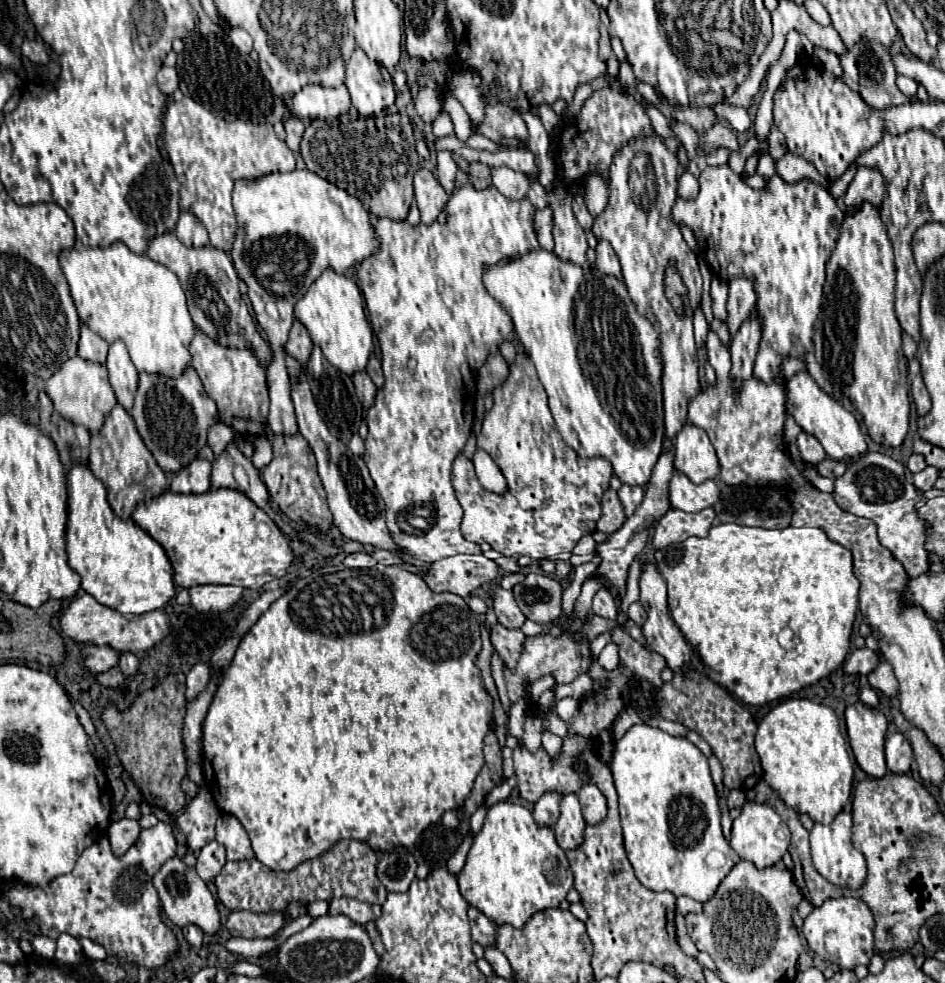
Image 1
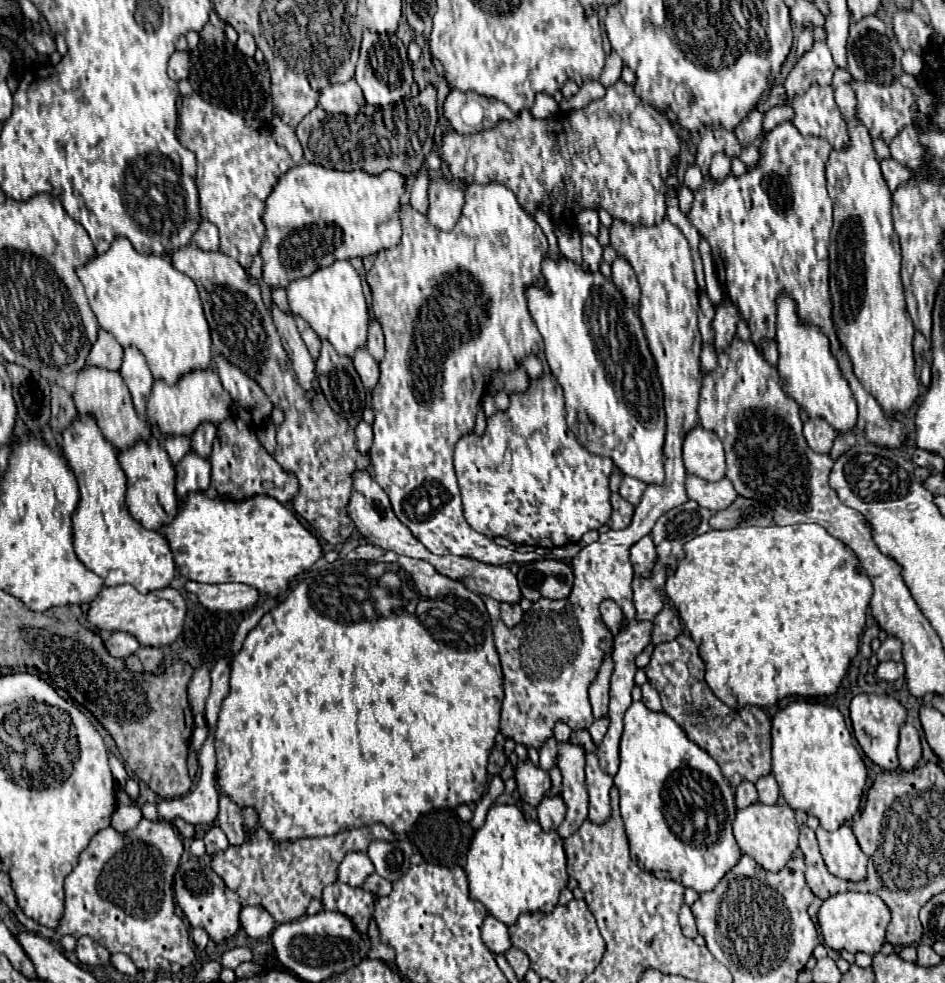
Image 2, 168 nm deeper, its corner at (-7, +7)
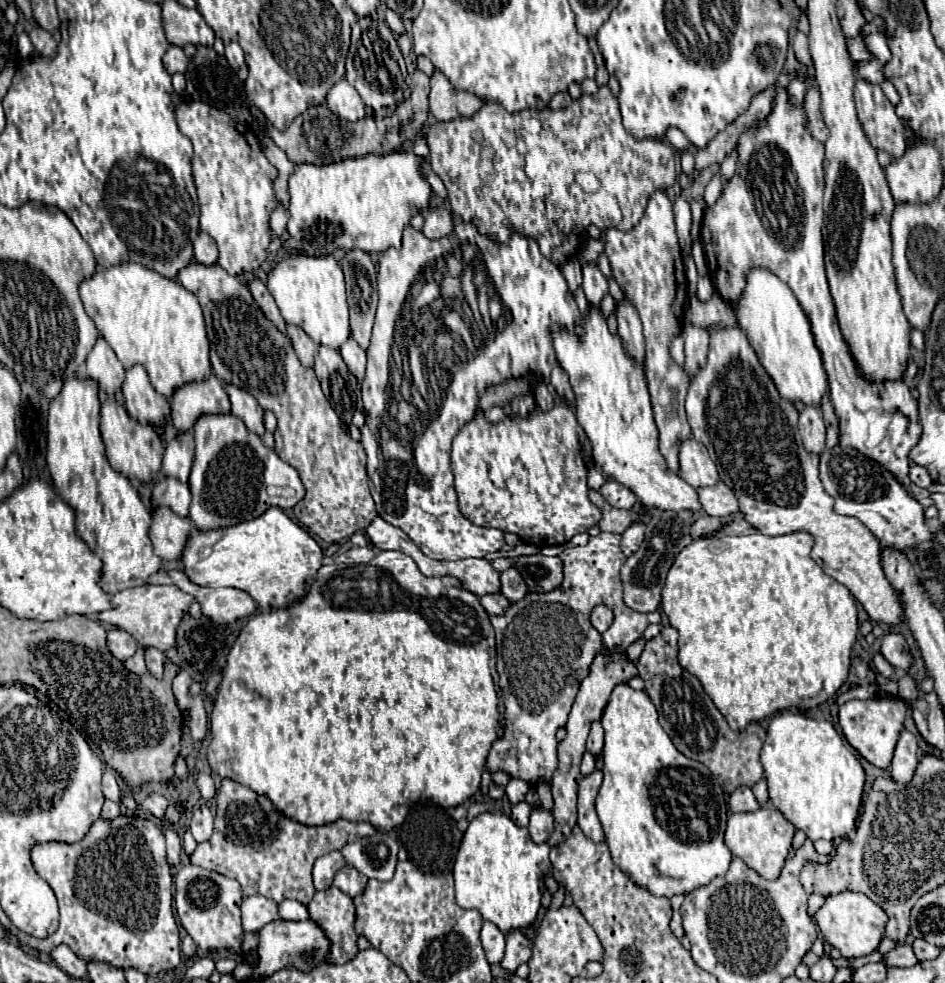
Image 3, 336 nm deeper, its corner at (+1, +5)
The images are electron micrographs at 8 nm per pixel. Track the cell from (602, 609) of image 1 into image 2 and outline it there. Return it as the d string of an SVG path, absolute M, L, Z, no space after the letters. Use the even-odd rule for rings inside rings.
M604 600L600 604L600 616L604 620L604 624L612 630L612 634L616 634L620 630L622 624L622 610L618 608L618 604L614 604L614 600Z

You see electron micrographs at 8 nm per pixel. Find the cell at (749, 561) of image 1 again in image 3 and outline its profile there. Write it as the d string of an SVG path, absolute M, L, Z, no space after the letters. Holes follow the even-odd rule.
M800 530L794 534L782 534L782 536L764 536L758 532L746 534L746 536L722 536L722 538L706 536L706 538L692 540L676 556L676 560L668 572L666 584L662 588L662 610L668 616L670 624L680 634L678 660L690 674L694 674L702 682L706 694L712 698L712 702L722 712L722 716L728 720L728 724L734 732L744 730L748 726L748 722L752 722L752 720L768 718L774 712L784 710L788 706L798 706L802 710L814 708L814 706L826 702L848 678L850 654L852 654L852 646L854 646L856 634L858 634L858 606L856 606L856 600L850 594L850 590L844 584L830 578L828 574L824 574L822 568L810 558L812 546L814 546L814 538L810 538L810 534L800 532Z

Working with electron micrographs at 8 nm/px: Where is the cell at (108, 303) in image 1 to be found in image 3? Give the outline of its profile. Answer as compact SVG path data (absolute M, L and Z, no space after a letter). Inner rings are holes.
M122 262L96 270L86 278L80 284L80 298L86 314L116 352L122 366L130 368L142 364L158 394L170 398L178 386L204 380L210 374L210 344L198 298L176 280L162 276L144 264Z

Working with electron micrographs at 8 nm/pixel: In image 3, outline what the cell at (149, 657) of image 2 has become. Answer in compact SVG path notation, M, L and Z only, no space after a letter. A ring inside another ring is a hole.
M146 648L146 666L148 666L150 674L154 674L156 678L162 678L164 654L158 648Z

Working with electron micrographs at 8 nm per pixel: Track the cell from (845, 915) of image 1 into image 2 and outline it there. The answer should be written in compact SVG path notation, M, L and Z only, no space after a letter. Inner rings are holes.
M844 892L834 894L818 910L818 926L824 938L824 944L832 950L848 950L852 954L864 952L864 954L878 954L882 944L886 942L886 926L890 922L890 910L882 902L880 896L874 894L862 894L862 892Z

